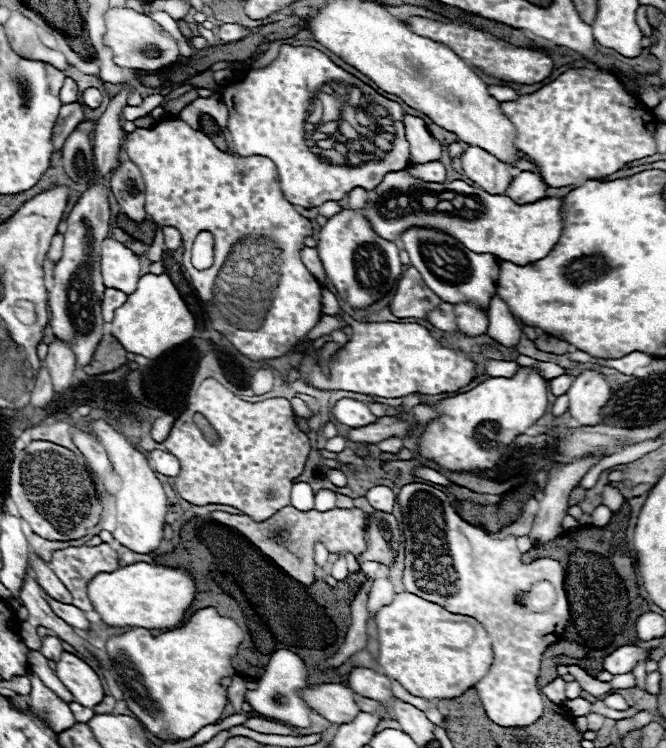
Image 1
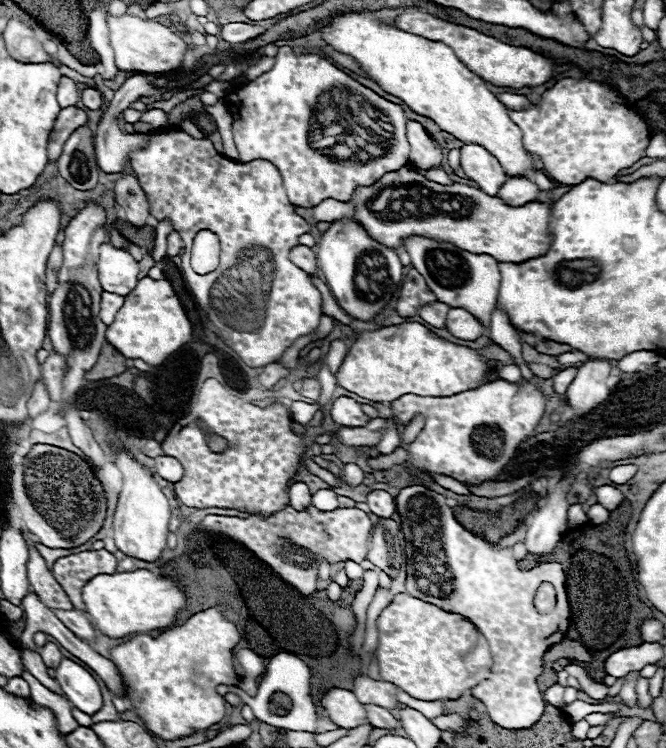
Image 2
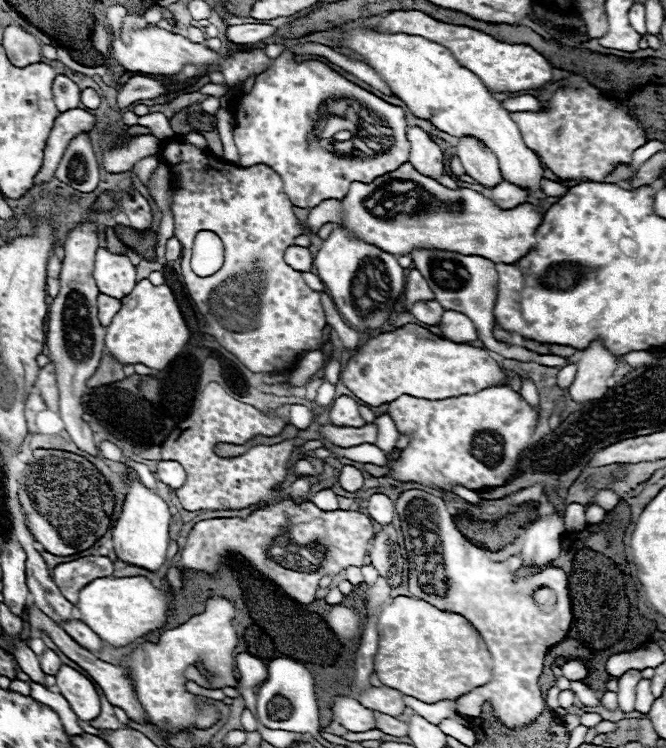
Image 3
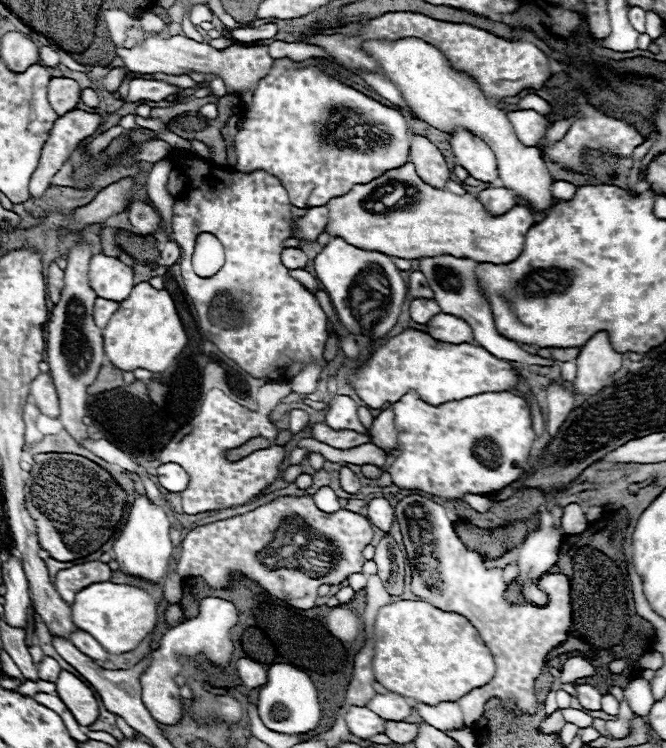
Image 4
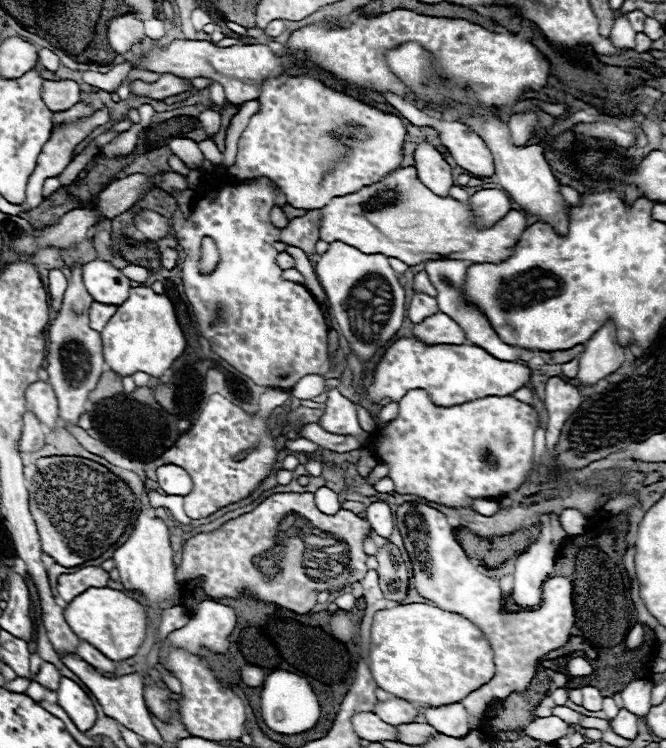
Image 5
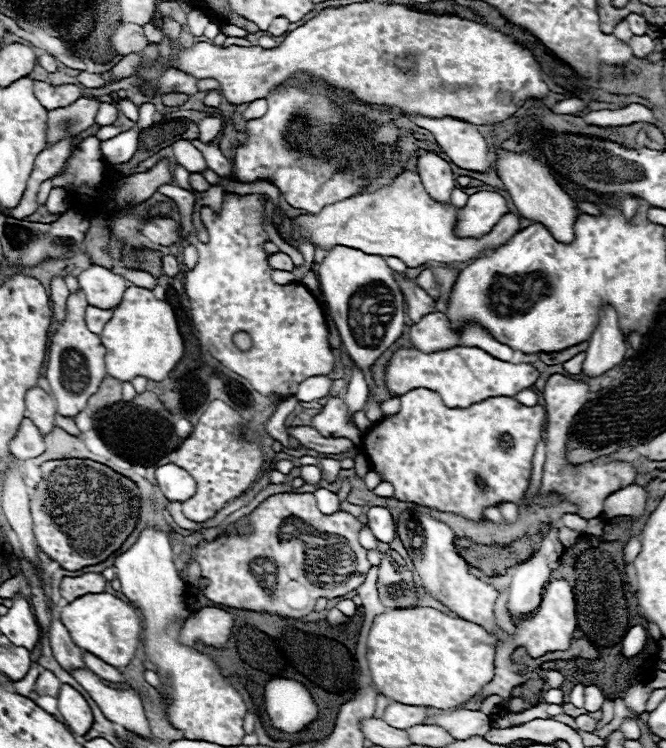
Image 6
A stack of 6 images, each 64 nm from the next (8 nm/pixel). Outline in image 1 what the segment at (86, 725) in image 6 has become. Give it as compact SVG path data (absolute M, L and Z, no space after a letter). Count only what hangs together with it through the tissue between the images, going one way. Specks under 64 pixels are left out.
M62 652L56 664L56 676L74 694L74 700L82 706L96 706L104 698L104 688L92 666L72 652Z

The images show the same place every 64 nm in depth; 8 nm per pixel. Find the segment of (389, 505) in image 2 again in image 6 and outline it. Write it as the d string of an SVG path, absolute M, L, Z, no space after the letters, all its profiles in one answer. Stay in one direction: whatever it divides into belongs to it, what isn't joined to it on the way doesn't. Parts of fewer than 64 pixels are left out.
M372 506L368 510L368 528L380 542L390 544L396 536L396 522L394 522L390 510L382 508L382 506Z

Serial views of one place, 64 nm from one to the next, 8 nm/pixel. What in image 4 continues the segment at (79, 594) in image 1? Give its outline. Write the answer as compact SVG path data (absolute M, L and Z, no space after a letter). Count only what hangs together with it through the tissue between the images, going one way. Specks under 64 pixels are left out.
M82 562L82 564L74 564L72 568L66 568L66 570L60 570L54 578L54 586L58 590L58 594L68 602L72 604L74 602L74 596L94 584L94 582L106 582L110 580L112 576L112 570L108 564L104 562Z

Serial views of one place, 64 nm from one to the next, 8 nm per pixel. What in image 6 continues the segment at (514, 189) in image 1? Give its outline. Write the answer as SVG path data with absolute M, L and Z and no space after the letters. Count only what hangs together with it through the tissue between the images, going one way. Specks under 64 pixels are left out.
M476 192L458 214L458 236L484 236L508 212L500 192Z

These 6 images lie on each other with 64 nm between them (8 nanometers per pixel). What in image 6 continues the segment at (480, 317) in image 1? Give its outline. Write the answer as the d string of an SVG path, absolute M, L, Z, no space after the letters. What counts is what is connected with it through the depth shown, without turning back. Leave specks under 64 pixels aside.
M434 312L410 328L410 342L422 352L436 352L458 346L460 334L452 330L450 320L442 312Z

